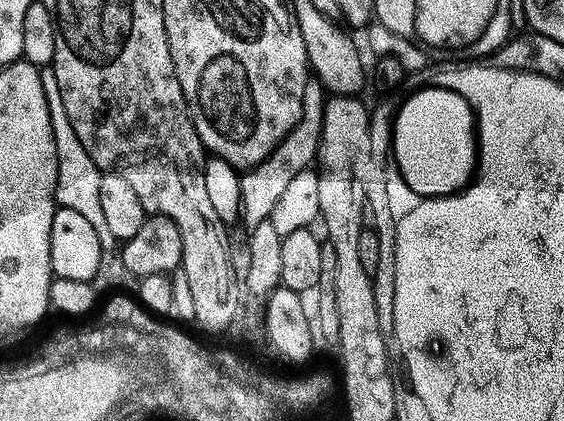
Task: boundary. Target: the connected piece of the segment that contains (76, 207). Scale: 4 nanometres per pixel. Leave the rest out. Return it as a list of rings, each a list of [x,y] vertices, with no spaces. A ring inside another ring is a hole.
[[[48,68],[42,73],[42,84],[46,88],[46,100],[52,117],[54,140],[58,148],[58,184],[56,185],[56,205],[59,209],[79,212],[83,218],[98,231],[98,240],[102,240],[105,251],[112,252],[118,246],[114,232],[106,225],[106,215],[102,212],[102,180],[104,174],[94,160],[90,160],[90,152],[82,148],[82,140],[78,140],[78,132],[74,132],[74,124],[70,124],[70,116],[66,116],[66,104],[62,104],[62,88],[58,88],[58,76],[55,69]]]

